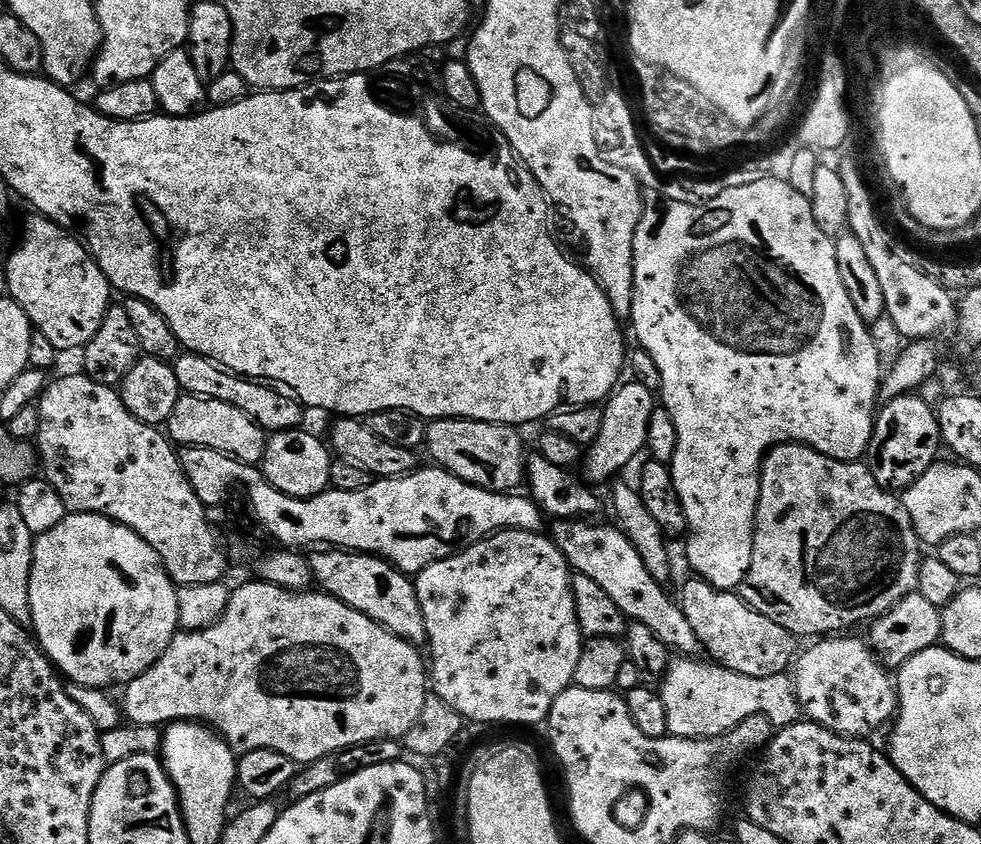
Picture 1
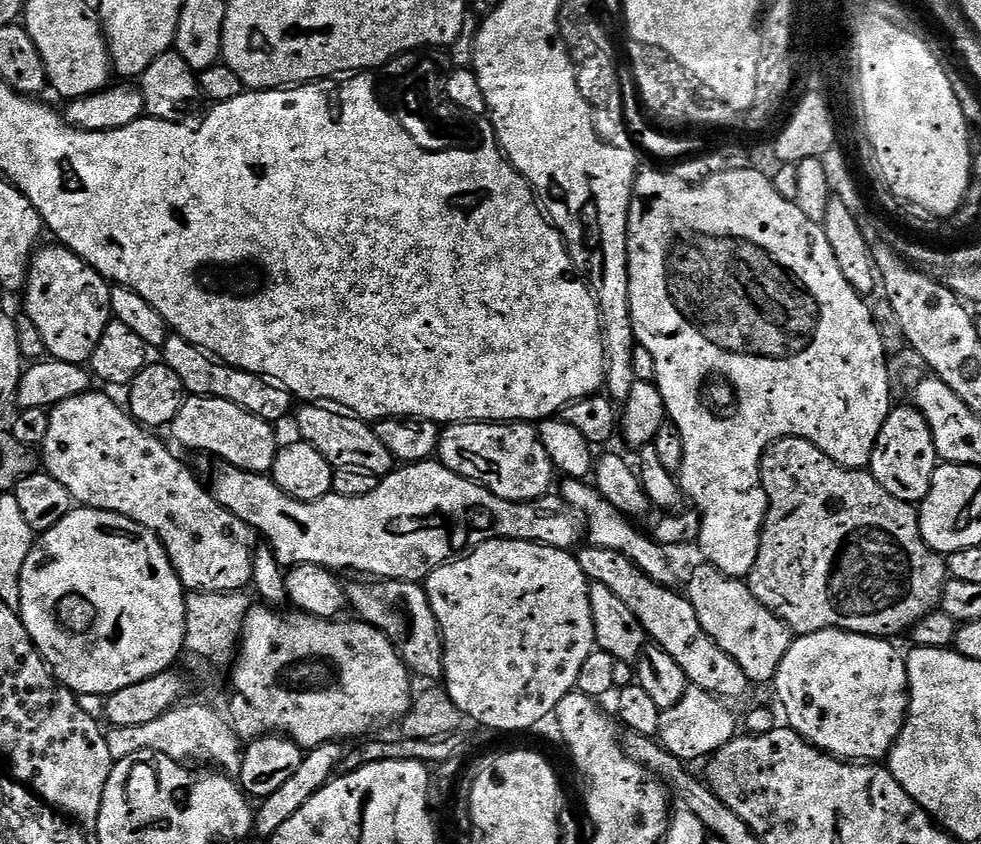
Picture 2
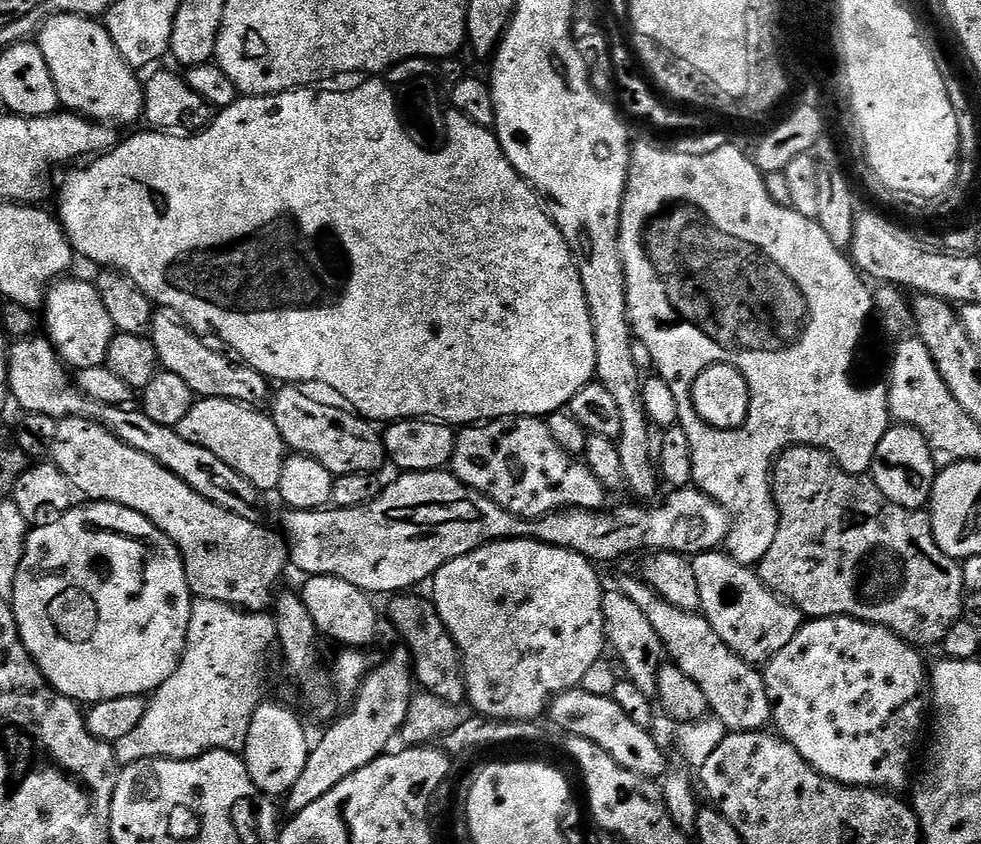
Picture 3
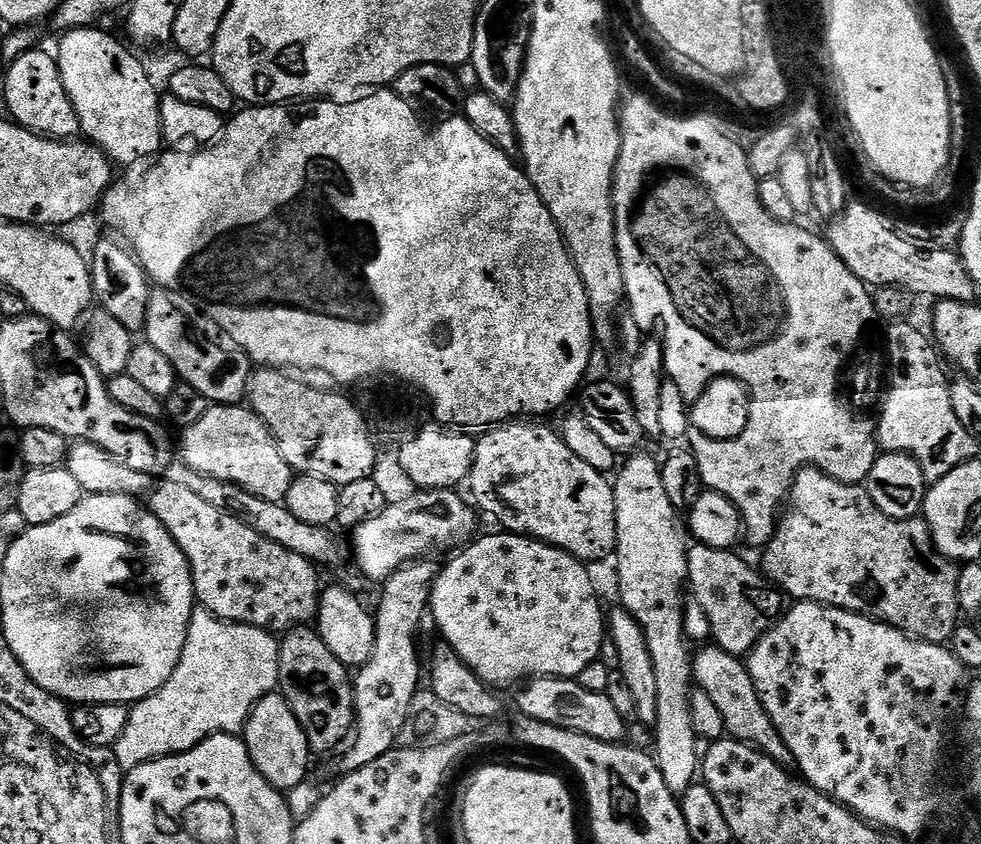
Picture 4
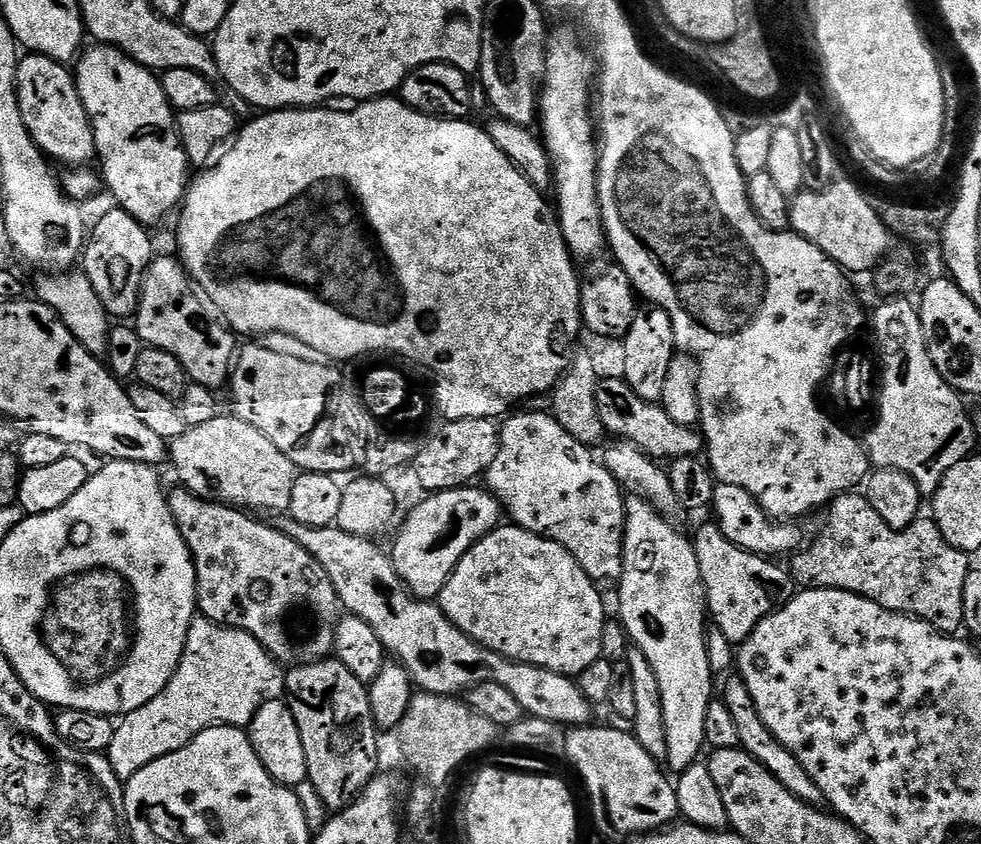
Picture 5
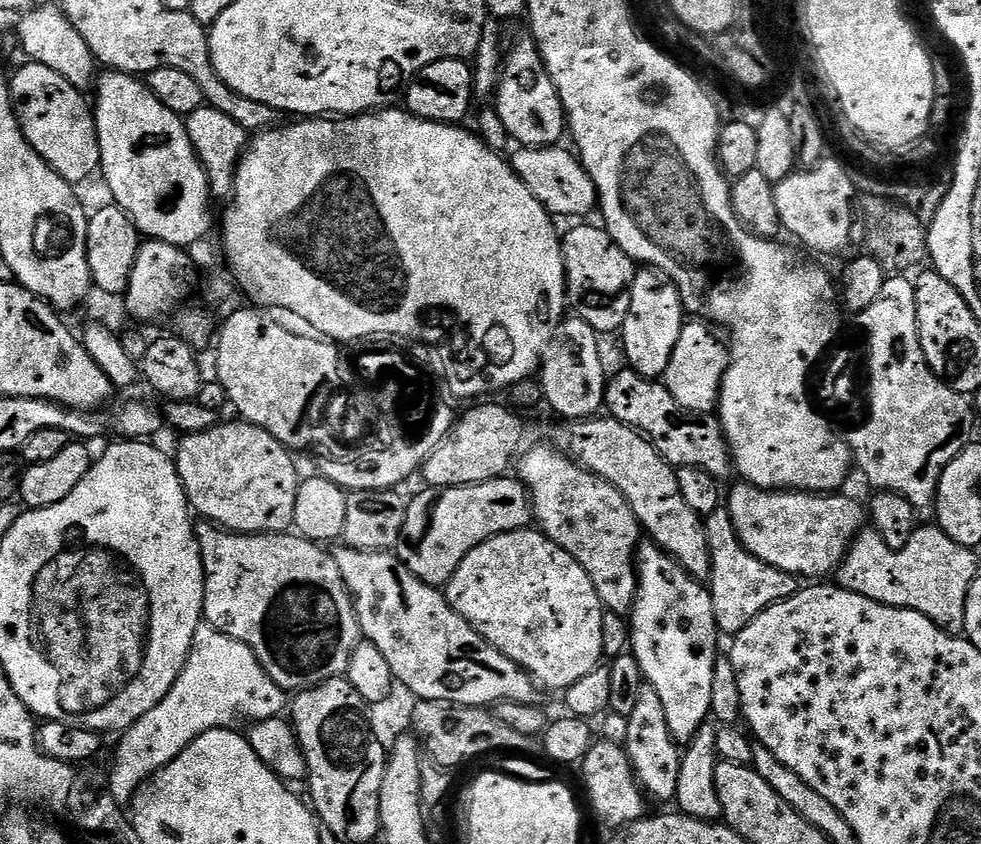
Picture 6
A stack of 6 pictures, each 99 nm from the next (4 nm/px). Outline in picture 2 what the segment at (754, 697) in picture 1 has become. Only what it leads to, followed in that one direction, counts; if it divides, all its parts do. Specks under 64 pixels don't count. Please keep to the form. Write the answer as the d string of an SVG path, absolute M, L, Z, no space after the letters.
M689 687L682 702L660 717L659 743L670 753L685 762L703 761L722 746L726 746L737 735L736 716L729 705L706 690Z

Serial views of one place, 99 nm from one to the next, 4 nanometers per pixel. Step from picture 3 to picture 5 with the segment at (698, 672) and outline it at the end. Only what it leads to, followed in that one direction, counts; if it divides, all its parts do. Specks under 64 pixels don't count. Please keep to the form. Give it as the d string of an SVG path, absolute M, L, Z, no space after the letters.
M732 679L727 681L729 684L724 688L722 699L724 705L730 710L730 714L733 715L735 729L738 730L740 739L739 747L749 756L754 757L794 798L810 805L811 808L820 808L825 803L824 795L818 790L818 786L814 786L810 774L806 774L806 770L802 770L802 766L794 758L794 754L790 754L790 750L786 750L786 746L782 746L778 742L778 738L774 738L774 734L770 734L770 730L766 730L766 724L762 722L762 718L758 718L758 710L754 710L754 700L750 698L750 692L746 690L743 680Z

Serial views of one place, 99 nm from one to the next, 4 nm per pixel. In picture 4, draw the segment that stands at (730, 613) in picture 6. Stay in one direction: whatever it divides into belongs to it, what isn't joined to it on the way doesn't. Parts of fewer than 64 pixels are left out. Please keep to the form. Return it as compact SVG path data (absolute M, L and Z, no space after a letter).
M693 543L688 549L687 587L691 595L696 595L695 603L706 610L706 618L710 618L712 640L730 655L744 658L783 620L786 596L736 554L726 548Z

